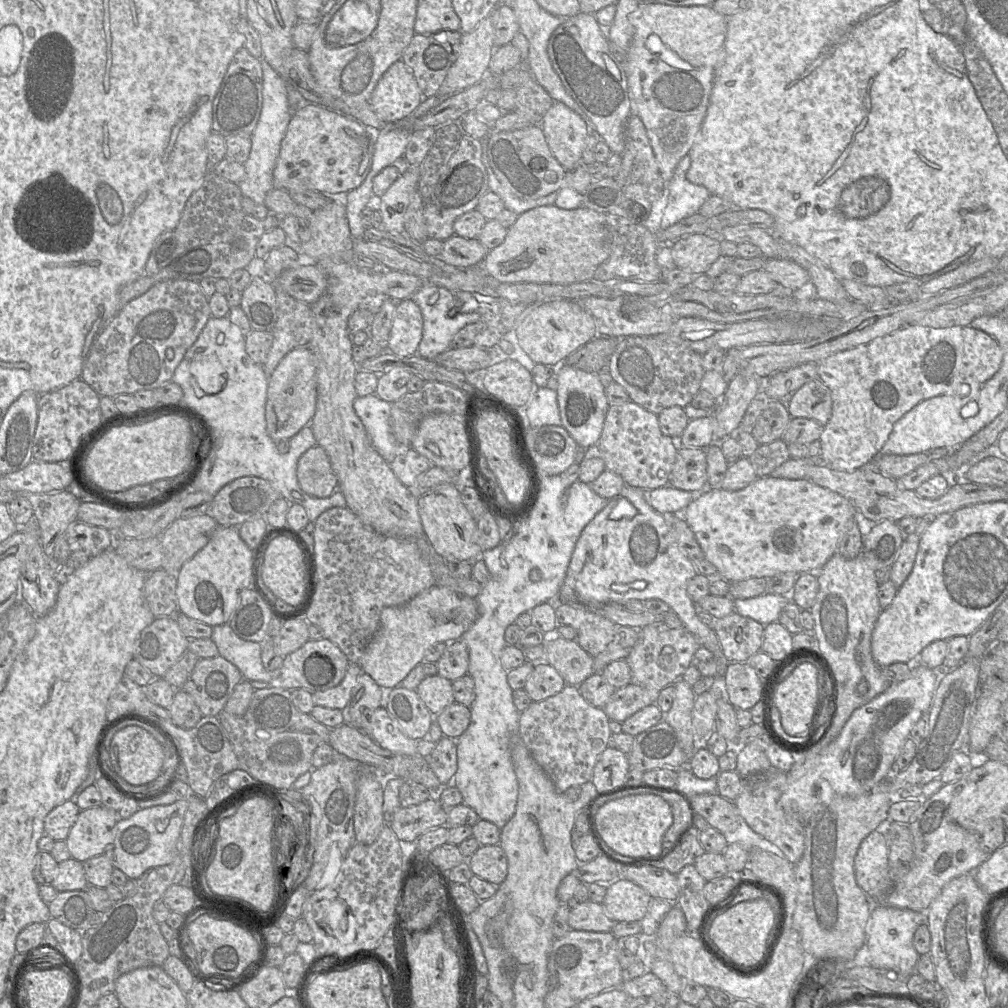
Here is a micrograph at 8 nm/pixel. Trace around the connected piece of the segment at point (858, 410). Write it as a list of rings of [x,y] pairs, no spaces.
[[[906,325],[885,336],[856,346],[852,349],[837,352],[817,364],[819,379],[828,387],[832,398],[832,412],[829,421],[821,433],[821,462],[835,470],[853,472],[869,464],[875,459],[893,430],[894,424],[921,401],[941,395],[954,395],[954,388],[958,384],[968,384],[970,389],[978,388],[983,382],[994,378],[994,366],[1000,366],[1003,351],[997,340],[988,333],[968,326],[953,326],[947,328],[933,328],[921,325]]]

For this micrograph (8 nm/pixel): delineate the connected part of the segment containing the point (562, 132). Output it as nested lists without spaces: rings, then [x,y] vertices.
[[[555,101],[543,117],[541,127],[551,152],[565,170],[582,161],[589,131],[580,115]]]

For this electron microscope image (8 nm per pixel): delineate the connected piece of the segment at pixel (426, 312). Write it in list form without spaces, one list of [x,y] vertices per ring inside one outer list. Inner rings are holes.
[[[425,284],[410,298],[419,306],[423,318],[422,338],[417,354],[428,360],[433,360],[438,354],[446,351],[450,347],[454,335],[460,329],[481,320],[480,315],[476,312],[456,313],[450,316],[450,310],[456,306],[456,299],[454,294],[444,287]]]

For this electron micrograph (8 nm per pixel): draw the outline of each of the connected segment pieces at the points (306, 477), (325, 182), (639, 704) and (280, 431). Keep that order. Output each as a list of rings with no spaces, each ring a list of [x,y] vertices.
[[[317,444],[301,455],[296,474],[302,490],[313,497],[326,498],[338,489],[338,478],[329,457]]]
[[[317,104],[293,111],[281,142],[273,171],[274,187],[284,190],[314,190],[342,198],[359,187],[372,165],[374,132],[355,119]]]
[[[631,682],[617,689],[603,710],[610,720],[622,723],[644,707],[656,704],[660,691]]]
[[[299,346],[288,352],[268,378],[265,408],[266,431],[274,442],[289,440],[304,426],[308,426],[316,410],[317,383],[315,358],[308,346]]]

